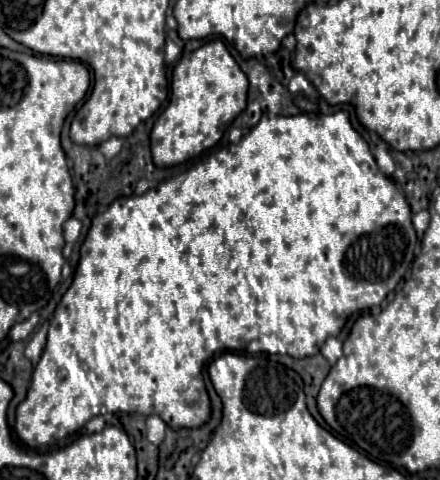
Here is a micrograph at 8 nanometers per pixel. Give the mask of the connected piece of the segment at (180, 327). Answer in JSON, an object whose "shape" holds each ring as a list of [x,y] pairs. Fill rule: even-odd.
{"shape":[[[338,111],[332,115],[264,115],[256,127],[252,127],[236,145],[216,149],[206,161],[196,163],[186,173],[160,183],[156,189],[146,191],[138,197],[116,199],[106,213],[92,219],[92,227],[80,247],[80,263],[74,281],[62,301],[58,303],[48,329],[48,343],[40,361],[34,367],[28,397],[16,409],[16,433],[30,445],[48,445],[56,435],[82,427],[90,417],[104,413],[142,413],[160,415],[162,421],[172,429],[196,429],[210,421],[212,403],[204,383],[204,363],[218,351],[238,353],[280,353],[290,357],[312,357],[318,355],[328,337],[336,337],[350,315],[378,307],[390,291],[398,287],[402,279],[410,275],[418,239],[412,227],[412,211],[406,203],[404,193],[394,185],[392,179],[378,171],[376,159],[370,145],[350,125],[348,113]]]}

